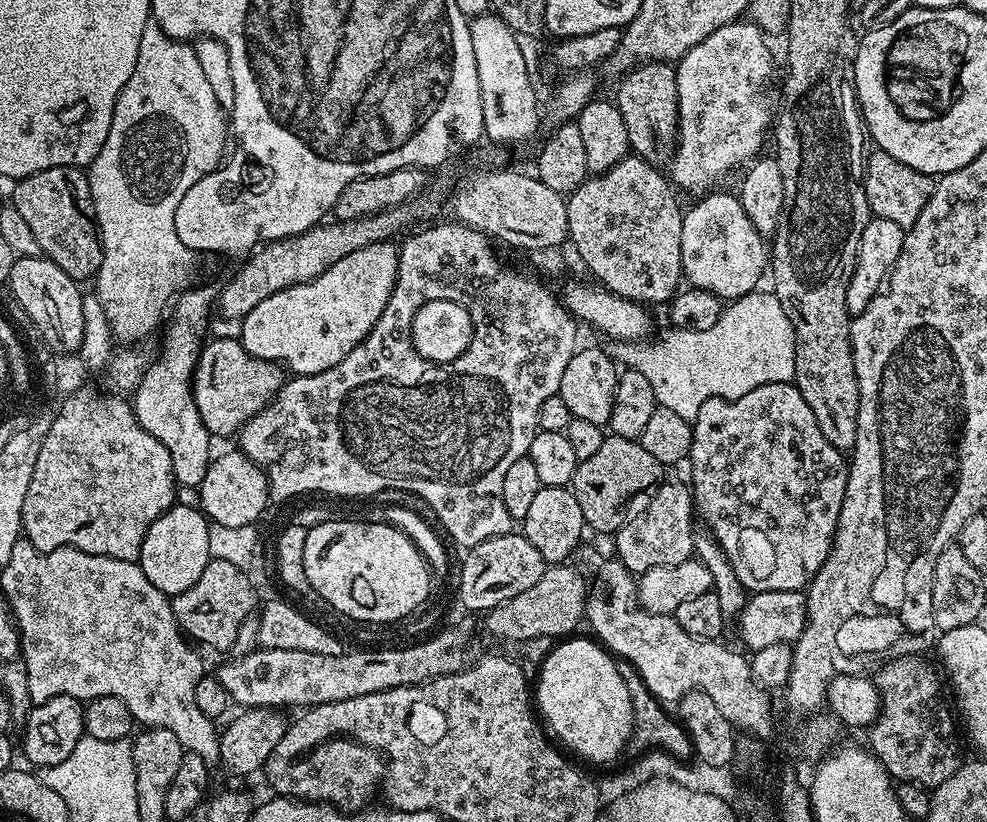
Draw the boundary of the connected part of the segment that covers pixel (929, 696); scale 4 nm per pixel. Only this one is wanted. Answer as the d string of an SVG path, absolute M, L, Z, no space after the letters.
M920 654L900 656L875 669L874 683L880 691L880 714L876 718L876 723L867 729L866 744L876 759L884 765L893 781L934 790L942 782L946 782L946 778L956 773L962 763L962 757L960 744L956 741L956 724L948 713L947 702L944 701L944 688L940 685L941 673L936 673L931 662L924 659L928 658Z

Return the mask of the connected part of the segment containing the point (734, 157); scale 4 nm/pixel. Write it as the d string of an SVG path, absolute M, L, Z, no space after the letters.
M744 18L733 20L702 38L675 65L678 118L670 180L677 189L711 189L719 176L761 155L764 135L770 132L768 100L764 97L764 87L772 76L768 40L757 24Z

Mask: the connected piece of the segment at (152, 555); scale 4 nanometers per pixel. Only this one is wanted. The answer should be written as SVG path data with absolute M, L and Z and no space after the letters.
M175 504L162 513L147 530L138 563L146 578L158 590L162 590L164 595L173 598L188 591L204 572L211 560L210 525L199 507Z

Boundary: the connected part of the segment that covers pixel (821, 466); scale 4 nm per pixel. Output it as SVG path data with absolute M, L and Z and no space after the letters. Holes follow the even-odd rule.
M789 382L787 384L767 384L761 388L755 388L750 395L740 396L735 402L729 402L722 399L720 396L711 396L706 402L702 402L700 411L695 413L694 416L694 427L692 430L692 450L690 453L690 465L692 464L692 480L690 479L690 487L694 493L694 508L698 513L699 519L700 516L705 520L703 522L706 525L708 531L712 533L715 537L717 543L720 544L721 550L725 552L728 556L729 561L733 564L734 572L737 575L739 582L742 586L747 589L749 593L756 593L762 591L801 591L807 589L811 579L816 575L816 571L820 569L826 562L828 557L828 551L832 548L832 537L836 535L836 523L838 522L838 514L842 510L842 498L844 497L844 491L846 490L846 482L848 481L848 464L846 463L846 456L843 451L840 451L831 445L830 442L826 440L825 435L822 434L822 431L818 428L818 424L815 422L814 414L811 413L811 410L806 406L806 402L803 401L802 394L796 389L794 383ZM772 400L784 400L788 401L784 404L784 412L780 412L780 408Z

